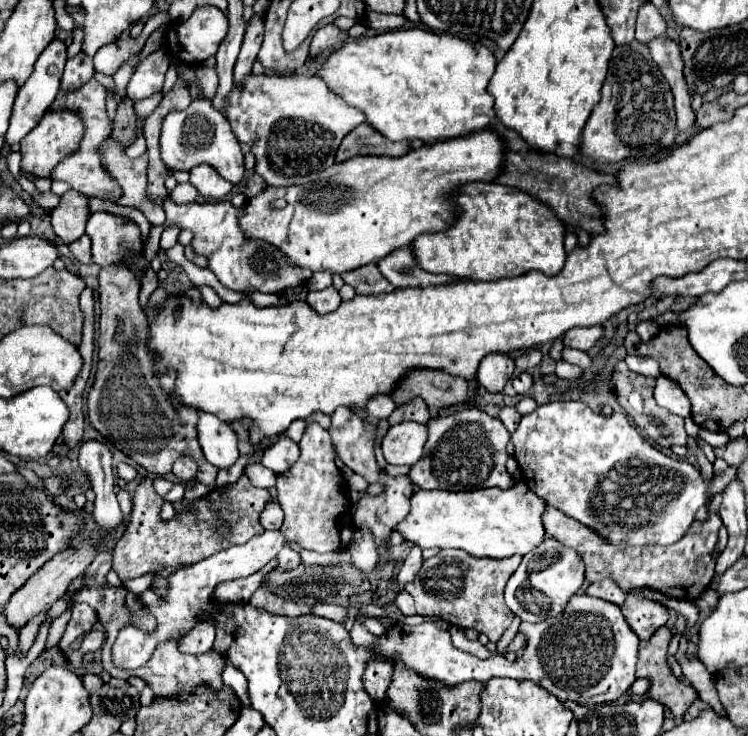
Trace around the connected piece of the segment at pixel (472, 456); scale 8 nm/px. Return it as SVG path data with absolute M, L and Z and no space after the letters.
M464 402L454 408L452 414L430 418L428 420L428 442L424 446L422 458L412 466L410 478L412 482L422 490L476 490L486 486L498 486L498 488L510 488L514 480L506 472L506 462L510 454L506 452L506 444L510 440L510 432L502 424L500 418L494 418L482 410L478 410L472 402Z

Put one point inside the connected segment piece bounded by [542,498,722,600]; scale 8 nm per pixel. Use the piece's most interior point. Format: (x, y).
(683, 570)

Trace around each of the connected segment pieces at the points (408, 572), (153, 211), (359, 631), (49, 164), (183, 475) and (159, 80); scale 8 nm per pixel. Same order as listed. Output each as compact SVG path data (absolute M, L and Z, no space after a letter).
M414 546L414 548L410 550L408 558L404 560L404 564L402 564L402 568L400 568L400 572L398 572L400 590L404 588L404 584L406 584L406 582L410 582L410 580L414 580L414 578L416 578L416 574L418 574L418 570L420 570L422 562L424 562L424 560L422 560L422 548L420 548L420 546Z
M108 138L102 142L100 150L108 150L104 156L104 166L108 172L118 180L118 184L124 190L124 206L134 206L138 208L150 222L152 226L158 226L164 222L164 210L162 204L156 204L148 194L146 194L146 168L148 168L148 156L140 156L136 160L128 158L124 154L124 146L116 142L114 138Z
M356 618L354 622L354 628L352 628L352 642L356 646L361 646L365 648L370 648L374 642L376 642L376 636L370 634L364 624L362 624L362 618Z
M46 112L44 118L20 140L22 170L34 176L50 176L50 170L66 156L78 148L82 140L82 120L70 112Z
M182 454L176 462L174 462L174 476L180 480L180 482L188 482L190 478L196 476L198 472L198 460L190 454Z
M164 48L156 50L138 66L138 74L130 80L130 100L150 98L156 92L162 92L164 76L168 72L168 52Z

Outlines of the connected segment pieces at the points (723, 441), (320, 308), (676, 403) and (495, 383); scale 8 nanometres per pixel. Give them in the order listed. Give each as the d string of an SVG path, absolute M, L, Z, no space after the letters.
M700 428L698 434L713 448L726 447L728 444L732 443L732 439L726 432L712 432L709 430L704 430L704 428Z
M330 286L330 288L320 290L320 292L308 292L306 302L308 302L308 306L310 306L314 312L318 312L318 314L324 316L324 314L336 310L342 300L340 300L338 290L336 290L334 286Z
M664 374L656 376L654 398L662 408L670 410L672 414L678 414L682 418L690 416L690 400L686 398L686 394L682 394L682 388Z
M488 354L488 358L484 358L480 362L478 368L478 382L492 394L502 392L504 384L512 378L516 370L514 360L508 354Z

